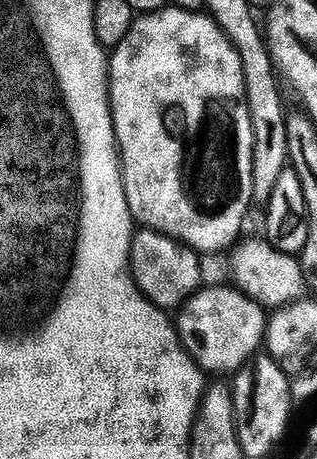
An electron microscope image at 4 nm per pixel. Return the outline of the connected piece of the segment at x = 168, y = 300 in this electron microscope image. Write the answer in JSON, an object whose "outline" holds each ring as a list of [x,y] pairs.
{"outline":[[[140,228],[138,232],[130,238],[129,256],[129,272],[136,289],[164,311],[170,310],[170,305],[180,306],[200,288],[199,280],[203,277],[200,254],[183,242],[174,241],[153,229]]]}

